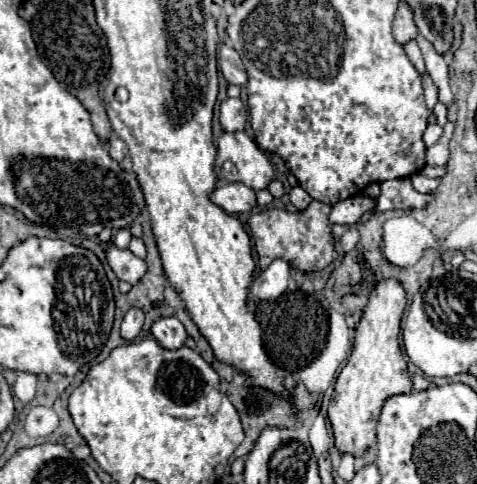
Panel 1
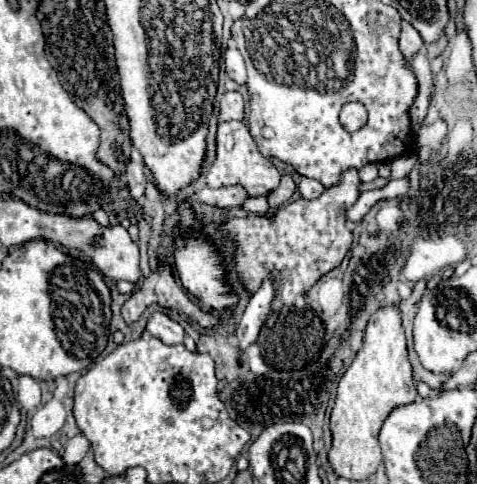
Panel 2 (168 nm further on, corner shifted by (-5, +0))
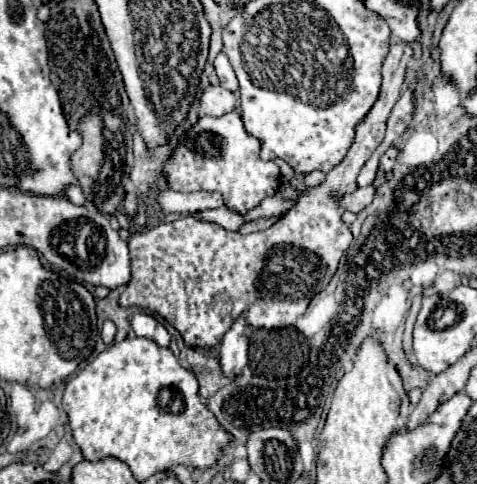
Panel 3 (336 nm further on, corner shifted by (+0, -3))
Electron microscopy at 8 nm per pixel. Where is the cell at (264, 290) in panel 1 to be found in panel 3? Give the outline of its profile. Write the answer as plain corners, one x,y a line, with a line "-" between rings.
242,314
232,328
224,334
220,346
220,366
226,376
236,376
248,364
248,334
250,328
246,324
246,316

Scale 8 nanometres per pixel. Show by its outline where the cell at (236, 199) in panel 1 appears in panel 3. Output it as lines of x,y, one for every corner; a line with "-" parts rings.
166,190
166,192
158,194
158,202
162,204
162,210
166,214
172,214
172,212
196,214
196,212
202,212
202,210
212,210
212,208
224,206
224,198
220,196
220,192
184,194
184,192

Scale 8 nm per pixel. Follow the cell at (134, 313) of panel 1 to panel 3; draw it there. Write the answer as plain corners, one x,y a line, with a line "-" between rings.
394,42
390,46
390,54
386,56
382,66
380,98
372,106
370,114
356,126
356,140
350,146
346,158
326,174
326,180
320,186
300,192
296,204
268,230
254,232
254,234
240,234
240,232
224,230
214,222
206,222
196,216
186,216
176,222
164,222
156,228
132,234
128,240
132,280
118,300
120,306
122,308
140,306
142,310
160,314
168,324
172,324
182,334
186,346
198,346
198,348
216,346
242,312
246,312
246,322
252,328
294,326
296,318
306,312
312,296
324,290
324,286
330,282
330,278
338,268
340,258
352,244
352,232
342,222
344,208
340,208
340,200
358,188
356,176
360,168
372,156
372,152
382,144
386,118
400,96
406,64
412,56
414,50
406,42

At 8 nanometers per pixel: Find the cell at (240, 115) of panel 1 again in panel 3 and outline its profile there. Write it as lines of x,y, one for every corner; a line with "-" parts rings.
210,86
200,96
200,114
224,116
236,108
236,96
222,86

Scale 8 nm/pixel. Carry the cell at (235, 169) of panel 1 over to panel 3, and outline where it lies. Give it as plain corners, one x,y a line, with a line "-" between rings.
228,112
220,118
202,116
198,124
178,144
176,156
164,166
168,172
170,190
196,192
218,190
224,196
226,206
236,212
254,208
260,200
276,194
280,188
280,170
274,162
264,162
258,156
260,142
246,134
238,112

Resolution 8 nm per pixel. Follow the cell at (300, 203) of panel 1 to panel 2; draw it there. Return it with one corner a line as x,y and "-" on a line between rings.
303,177
301,183
299,183
299,191
301,191
301,197
305,199
313,199
313,197
319,197
323,193
323,183
317,181
317,179
309,179
309,177

